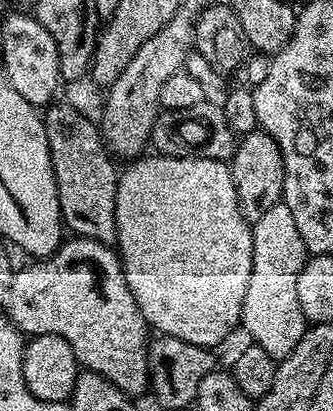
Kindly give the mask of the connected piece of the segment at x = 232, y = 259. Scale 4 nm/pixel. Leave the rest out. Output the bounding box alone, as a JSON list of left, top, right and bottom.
[115,156,253,347]

